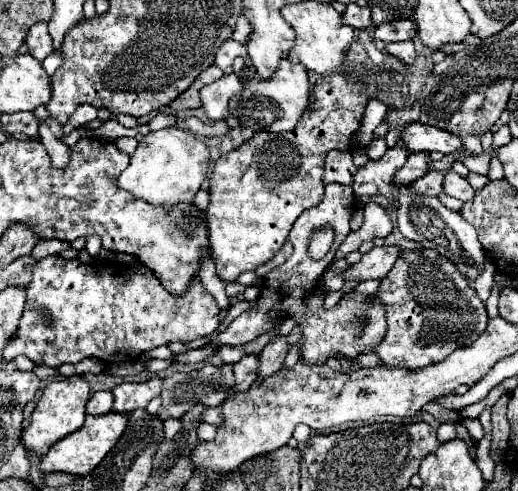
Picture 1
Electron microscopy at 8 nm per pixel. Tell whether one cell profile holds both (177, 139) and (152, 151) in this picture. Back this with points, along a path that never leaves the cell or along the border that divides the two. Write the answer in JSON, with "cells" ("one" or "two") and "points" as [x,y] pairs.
{"cells":"one","points":[[164,141]]}

